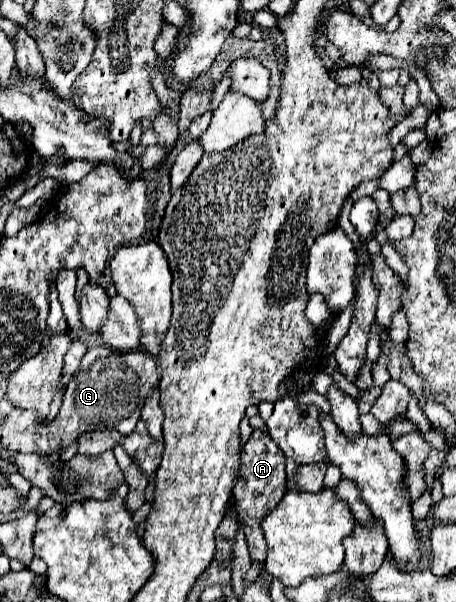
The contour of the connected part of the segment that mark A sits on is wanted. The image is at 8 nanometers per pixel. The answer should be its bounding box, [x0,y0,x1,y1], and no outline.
[233,430,287,564]

